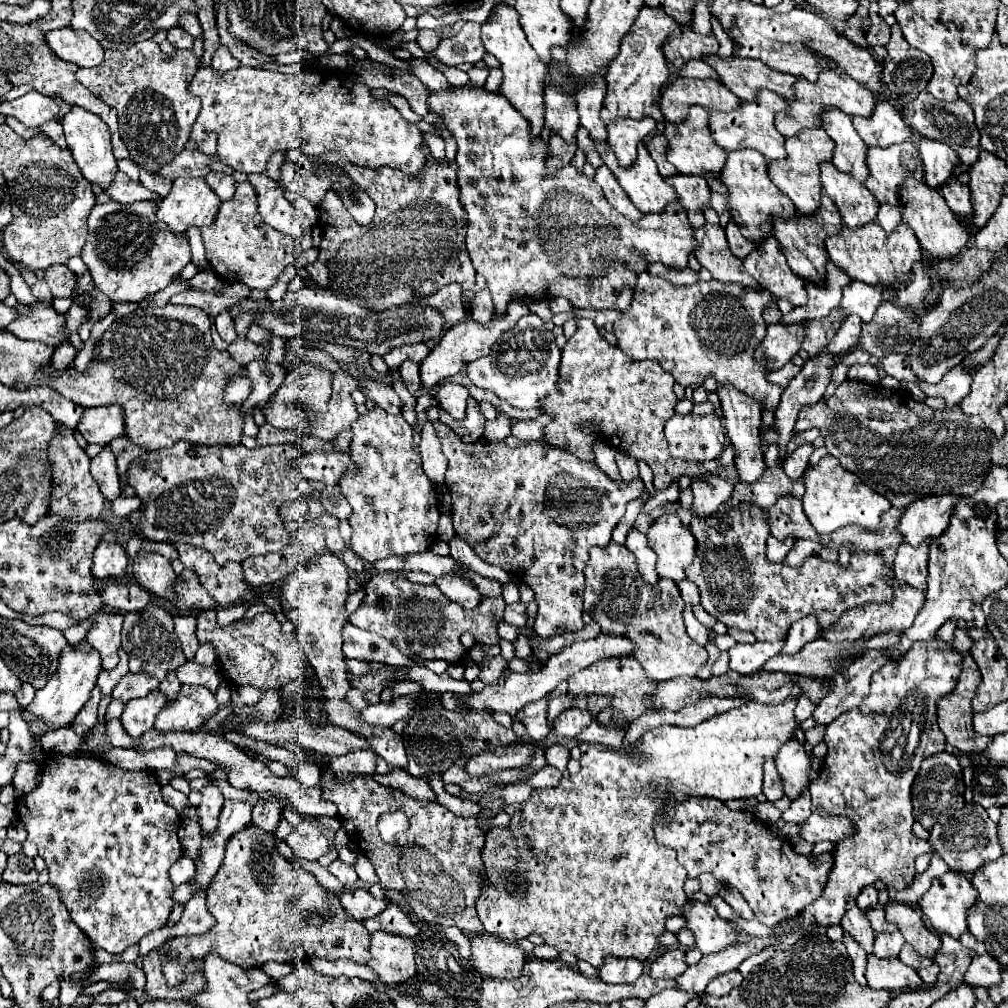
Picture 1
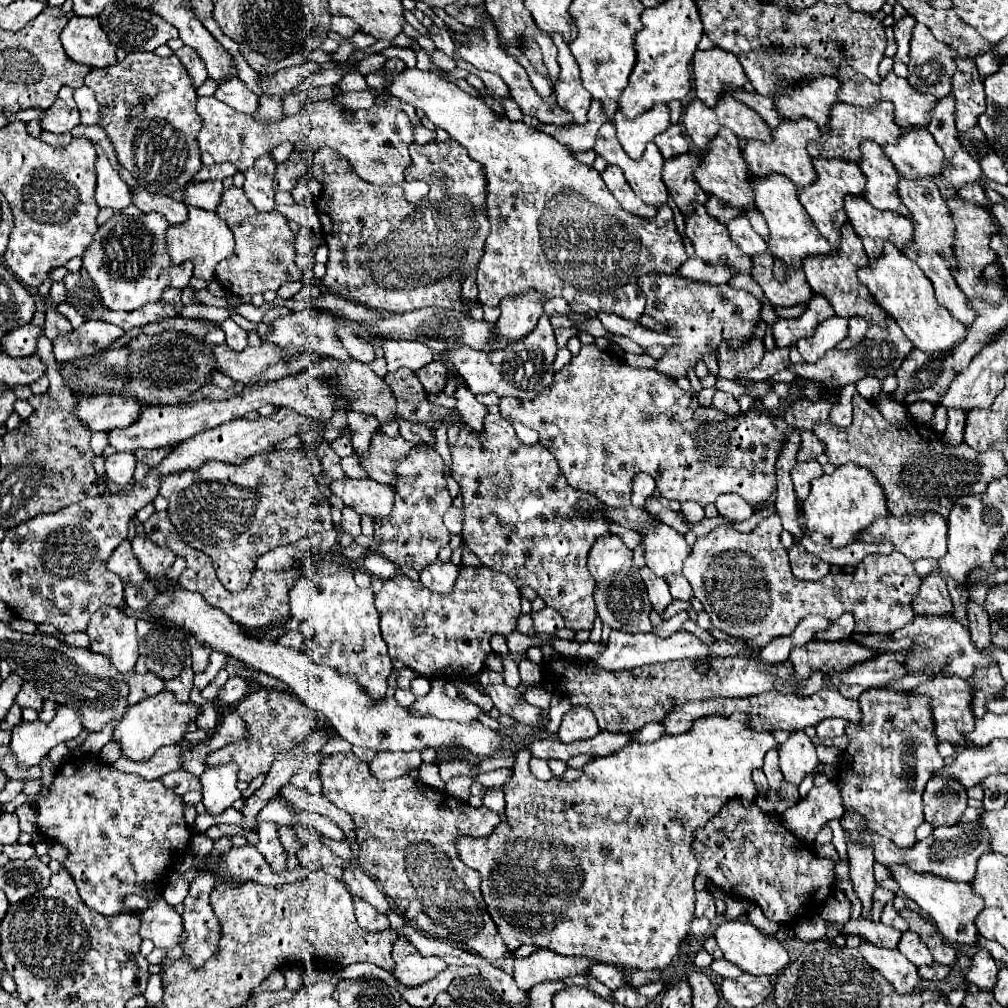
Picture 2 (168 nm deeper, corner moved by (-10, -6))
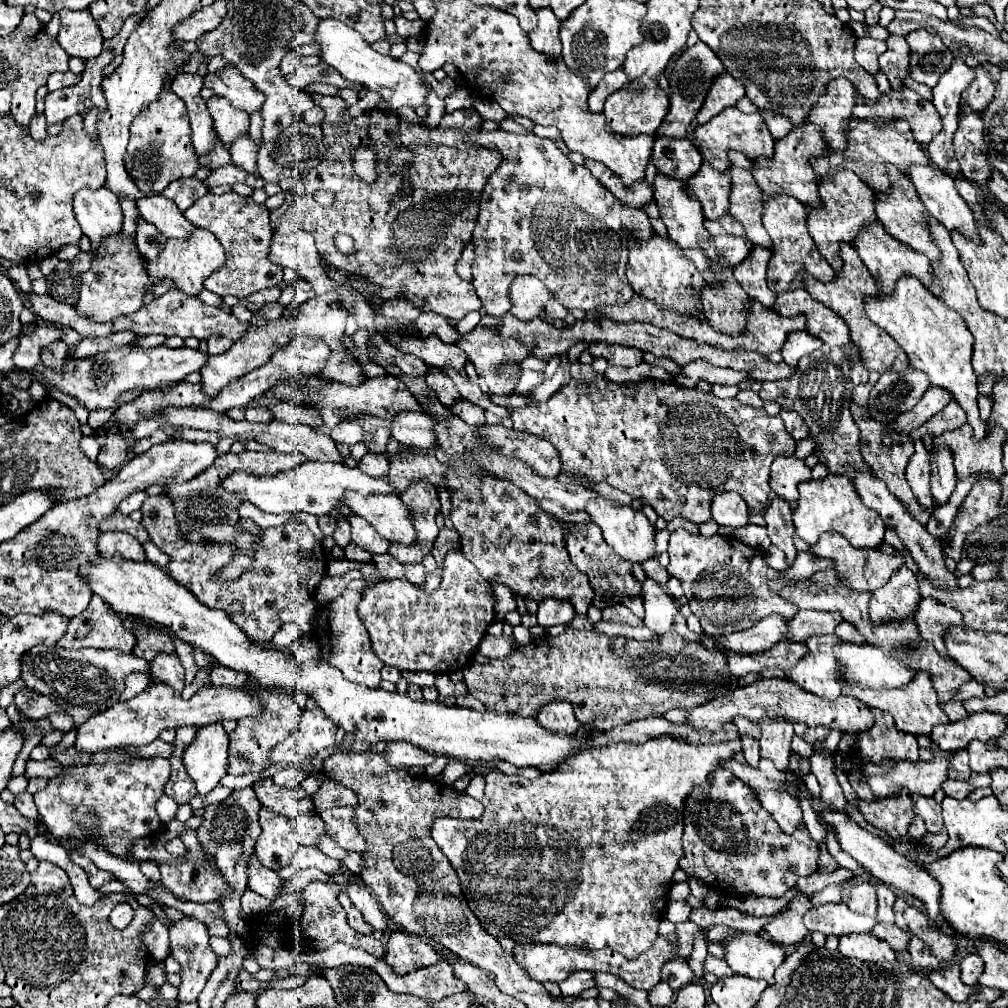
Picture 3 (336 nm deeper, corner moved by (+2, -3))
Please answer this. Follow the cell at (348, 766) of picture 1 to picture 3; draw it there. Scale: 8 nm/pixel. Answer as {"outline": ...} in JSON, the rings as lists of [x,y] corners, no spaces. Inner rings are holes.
{"outline":[[[396,740],[396,744],[388,744],[386,758],[392,766],[402,766],[402,768],[420,766],[420,768],[426,768],[428,764],[434,762],[436,756],[432,756],[430,752],[420,752],[420,748],[412,748],[412,744],[404,744],[402,740]]]}

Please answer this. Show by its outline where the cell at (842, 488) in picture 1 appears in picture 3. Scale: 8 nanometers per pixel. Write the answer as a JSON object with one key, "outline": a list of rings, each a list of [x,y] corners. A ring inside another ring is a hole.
{"outline":[[[828,474],[824,480],[808,480],[800,484],[798,488],[800,498],[794,510],[796,534],[808,544],[816,544],[822,532],[834,530],[856,548],[878,548],[884,542],[886,532],[884,522],[880,520],[880,516],[876,516],[874,510],[862,504],[852,486],[854,484],[850,482],[848,476],[834,476],[834,474]]]}

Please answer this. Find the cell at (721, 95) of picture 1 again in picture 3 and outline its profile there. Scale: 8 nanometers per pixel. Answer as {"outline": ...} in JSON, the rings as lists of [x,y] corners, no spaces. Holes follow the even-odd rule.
{"outline":[[[732,106],[732,108],[726,108],[724,112],[720,112],[718,116],[714,116],[708,124],[696,128],[696,146],[708,164],[712,164],[722,174],[728,174],[728,152],[730,150],[742,152],[750,160],[768,158],[768,156],[772,156],[772,150],[774,150],[774,138],[768,132],[766,122],[760,116],[760,112],[742,114],[736,106]]]}

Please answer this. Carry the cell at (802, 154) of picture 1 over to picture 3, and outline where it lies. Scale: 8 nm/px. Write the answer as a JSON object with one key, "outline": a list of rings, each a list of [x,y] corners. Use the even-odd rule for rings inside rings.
{"outline":[[[840,170],[832,178],[820,180],[820,198],[824,200],[822,210],[810,208],[808,212],[808,232],[816,242],[818,252],[824,256],[824,260],[834,268],[834,272],[840,272],[842,258],[840,258],[840,244],[852,244],[856,236],[876,222],[876,212],[872,212],[872,188],[864,184],[856,174]]]}

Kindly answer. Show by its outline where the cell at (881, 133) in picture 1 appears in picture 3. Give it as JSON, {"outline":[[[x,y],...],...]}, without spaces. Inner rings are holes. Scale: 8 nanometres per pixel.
{"outline":[[[932,164],[928,166],[912,166],[910,168],[910,180],[918,190],[920,200],[924,202],[924,206],[928,208],[928,212],[940,220],[948,232],[960,232],[966,238],[972,238],[976,244],[980,244],[980,236],[978,236],[978,228],[976,228],[976,218],[974,218],[974,210],[960,198],[960,194],[954,188],[954,178],[946,176],[942,170],[932,168]]]}

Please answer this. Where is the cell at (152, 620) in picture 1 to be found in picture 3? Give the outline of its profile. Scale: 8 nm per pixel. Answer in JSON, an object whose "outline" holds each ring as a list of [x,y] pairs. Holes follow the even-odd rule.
{"outline":[[[132,616],[124,618],[124,628],[134,632],[138,646],[134,648],[134,654],[144,658],[144,660],[154,660],[156,654],[160,652],[174,652],[174,644],[172,644],[172,634],[168,632],[168,628],[160,628],[158,624],[148,624],[146,620],[136,620]]]}

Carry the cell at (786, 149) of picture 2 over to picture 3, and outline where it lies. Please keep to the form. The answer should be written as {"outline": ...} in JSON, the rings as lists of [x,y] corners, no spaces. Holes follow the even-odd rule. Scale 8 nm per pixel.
{"outline":[[[802,124],[802,126],[794,128],[782,140],[776,140],[776,150],[774,150],[772,158],[760,158],[758,162],[754,162],[752,176],[756,178],[758,186],[762,188],[762,192],[768,198],[772,198],[772,196],[792,196],[808,208],[820,208],[818,176],[816,176],[816,172],[812,172],[810,158],[812,156],[822,156],[824,152],[830,152],[830,150],[828,150],[828,144],[826,144],[820,128],[816,128],[816,124]]]}

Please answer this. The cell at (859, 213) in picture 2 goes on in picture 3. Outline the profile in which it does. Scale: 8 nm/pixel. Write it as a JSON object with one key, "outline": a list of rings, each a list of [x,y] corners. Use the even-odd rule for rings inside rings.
{"outline":[[[874,222],[872,226],[868,226],[866,230],[862,230],[854,242],[856,246],[856,252],[860,254],[864,266],[868,268],[868,272],[872,274],[872,278],[876,280],[878,288],[882,294],[892,294],[894,292],[894,286],[896,286],[896,280],[900,276],[916,276],[926,288],[928,284],[934,280],[934,272],[932,272],[932,266],[930,266],[930,260],[918,252],[914,252],[912,248],[900,244],[898,240],[892,240],[892,236],[888,236],[884,232],[884,226],[880,226],[878,222]]]}

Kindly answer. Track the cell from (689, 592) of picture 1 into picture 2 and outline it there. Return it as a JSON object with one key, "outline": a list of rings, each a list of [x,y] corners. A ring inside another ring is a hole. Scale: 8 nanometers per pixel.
{"outline":[[[668,575],[668,585],[670,585],[670,593],[674,599],[684,599],[690,601],[694,597],[694,591],[688,583],[688,579],[684,579],[684,575]]]}

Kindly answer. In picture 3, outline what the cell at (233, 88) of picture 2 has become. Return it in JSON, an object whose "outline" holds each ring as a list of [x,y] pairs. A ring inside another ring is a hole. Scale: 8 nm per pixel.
{"outline":[[[220,96],[208,100],[208,112],[214,118],[214,130],[216,130],[218,138],[224,142],[224,146],[232,148],[236,138],[248,134],[250,118],[246,116],[246,112],[232,108],[232,104],[228,104],[228,100],[224,100]]]}

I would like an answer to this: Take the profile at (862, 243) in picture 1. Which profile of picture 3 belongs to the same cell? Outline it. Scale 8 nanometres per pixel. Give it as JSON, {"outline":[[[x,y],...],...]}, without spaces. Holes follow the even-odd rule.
{"outline":[[[902,276],[896,282],[896,294],[878,294],[876,300],[866,300],[866,314],[874,324],[884,328],[896,340],[896,344],[906,352],[912,368],[924,372],[932,386],[950,392],[952,402],[956,402],[966,412],[974,436],[978,440],[984,438],[986,422],[982,422],[978,414],[978,378],[970,366],[974,338],[964,320],[960,320],[956,312],[952,312],[946,304],[940,304],[938,298],[926,292],[920,280],[916,280],[914,276]]]}

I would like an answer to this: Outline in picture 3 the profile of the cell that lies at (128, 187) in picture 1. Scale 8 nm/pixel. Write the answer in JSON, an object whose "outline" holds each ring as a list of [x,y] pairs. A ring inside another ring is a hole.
{"outline":[[[162,194],[138,200],[140,216],[154,224],[166,238],[182,238],[186,240],[192,234],[192,224],[184,218],[184,214],[172,204],[172,200],[164,198]]]}

